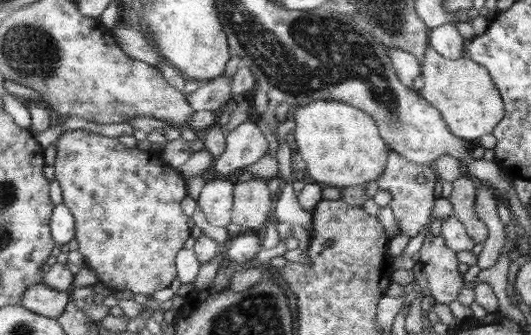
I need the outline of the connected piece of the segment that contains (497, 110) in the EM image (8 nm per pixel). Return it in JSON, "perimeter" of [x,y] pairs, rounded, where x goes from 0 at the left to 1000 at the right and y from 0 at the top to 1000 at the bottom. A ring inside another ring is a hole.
{"perimeter":[[[812,137],[800,149],[798,167],[791,209],[800,260],[789,284],[831,334],[846,391],[878,418],[928,397],[930,379],[947,349],[949,307],[913,200],[872,167],[855,179],[838,176]]]}

